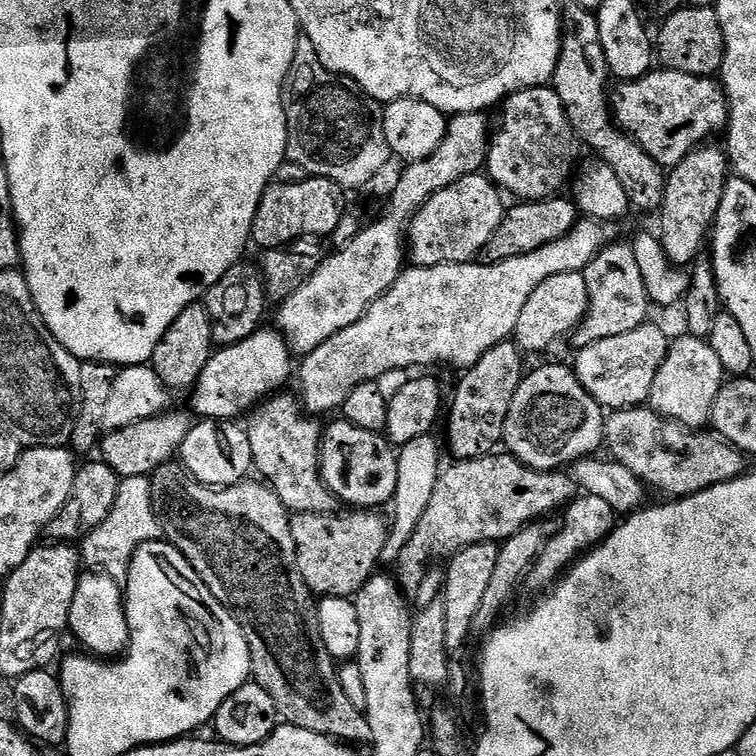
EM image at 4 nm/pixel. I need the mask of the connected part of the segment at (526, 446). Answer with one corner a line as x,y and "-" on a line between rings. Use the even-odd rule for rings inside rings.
544,364
527,373
521,380
514,394
514,402
510,402
510,414
506,414
504,423
503,447
514,458
518,458
526,466
539,472
554,472
567,469
569,466
591,457
604,444
605,409
600,407
591,394
582,386
575,371
564,364

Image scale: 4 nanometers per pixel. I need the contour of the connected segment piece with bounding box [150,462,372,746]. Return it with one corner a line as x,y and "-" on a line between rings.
179,462
163,464
161,468
157,468
152,473
150,479
153,510
156,511
156,516
163,528
163,535
169,544
173,544
187,558
190,566
194,566
196,576
208,587
210,594
214,594
214,598
218,598
218,602
222,602
222,606
227,608
232,613
232,617
239,622
241,630
244,631
246,642
250,646
250,658
252,659
251,679
260,684
262,690
266,690
266,694
270,694
270,698
274,698
274,706
279,719
285,724
293,724
302,730
314,730
314,734
330,736
334,740
347,742
352,746
367,745
372,738
368,719
364,717
361,709
354,707
350,702
350,698
346,698
346,694
342,690
342,682
340,681
337,665
334,663
333,656
327,652
327,648
323,644
322,634
319,630
319,614
317,605
314,603
313,593
309,592
304,584
304,579
301,578
300,573
296,570
296,547
292,537
292,521
288,507
282,502
282,498
278,498
276,491
269,488
267,483
259,482
260,484
255,484
255,479
252,478
242,480
238,484
231,484
228,488
211,488
209,484
203,484
194,479
185,470
183,464

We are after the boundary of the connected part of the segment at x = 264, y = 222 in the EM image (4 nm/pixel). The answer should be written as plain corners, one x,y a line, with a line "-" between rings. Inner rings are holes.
320,176
300,179
304,180
296,180
293,184
276,182
265,190
262,202
254,214
250,237
251,243
257,244
260,250
269,248
284,250
295,245
292,243
302,239
303,236
331,237
338,222
346,215
345,193
339,184
335,184
332,180
323,180

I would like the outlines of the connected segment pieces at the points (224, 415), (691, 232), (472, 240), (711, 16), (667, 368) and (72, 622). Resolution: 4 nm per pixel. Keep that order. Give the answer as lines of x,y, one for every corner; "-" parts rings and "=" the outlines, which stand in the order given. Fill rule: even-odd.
259,328
240,344
215,351
192,388
193,413
199,419
234,420
269,397
290,374
292,351
277,329
=
701,146
694,149
682,162
667,173
664,201
660,203
660,229
658,235
662,250
677,266
688,266
705,251
706,241
716,223
724,187
730,179
730,161
725,149
-
700,252
700,253
699,253
=
484,174
467,176
438,190
410,221
406,233
407,259
417,268
475,261
504,221
506,203
503,199
501,189
=
685,6
667,13
660,33
654,36
654,52
665,69
670,72
715,77
724,65
724,35
715,7
=
681,334
680,337
673,339
668,345
668,353
654,378
650,406
655,412
660,412
669,420
675,420
677,424
685,424
687,428
697,430
703,429
712,419
714,410
714,398
718,398
721,388
726,383
726,373
719,360
718,354
708,345
707,339
698,336
=
86,572
75,588
68,619
69,633
98,658
114,658
127,651
129,642
128,620
125,618
123,589
119,581
105,573

